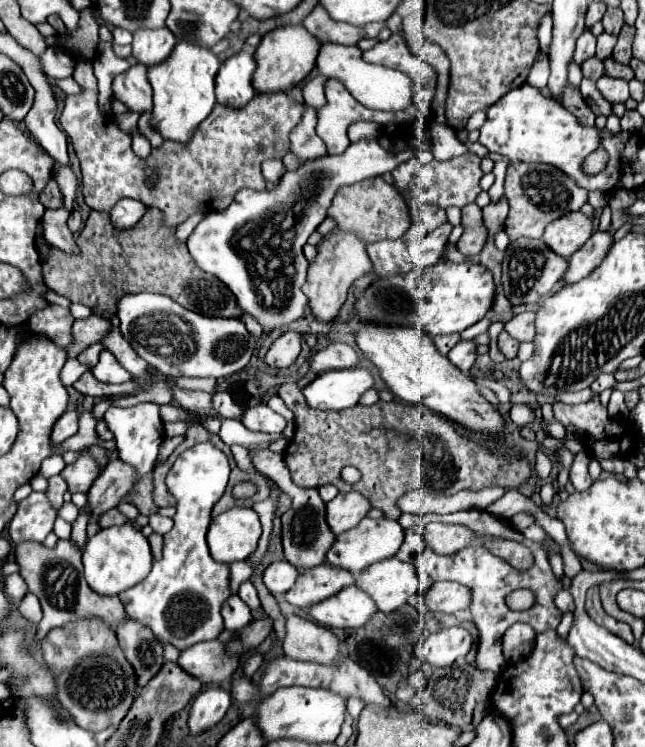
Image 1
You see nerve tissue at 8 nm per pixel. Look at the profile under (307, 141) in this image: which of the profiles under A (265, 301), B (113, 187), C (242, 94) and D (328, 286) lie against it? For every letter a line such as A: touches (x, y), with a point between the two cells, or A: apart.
A: touches (313, 158)
B: touches (295, 126)
C: apart
D: apart

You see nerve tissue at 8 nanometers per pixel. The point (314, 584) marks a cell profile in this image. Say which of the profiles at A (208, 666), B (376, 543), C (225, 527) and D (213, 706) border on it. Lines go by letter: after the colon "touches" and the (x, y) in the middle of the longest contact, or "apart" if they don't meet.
A: apart
B: touches (340, 567)
C: apart
D: apart

